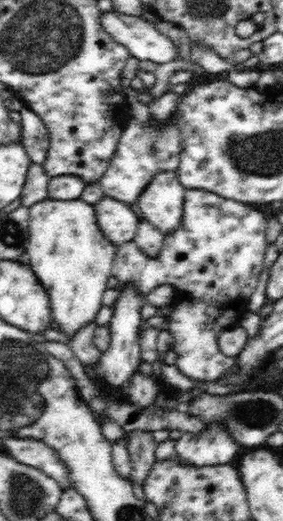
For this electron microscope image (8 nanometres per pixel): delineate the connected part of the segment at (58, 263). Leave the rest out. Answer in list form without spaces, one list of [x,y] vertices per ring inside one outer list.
[[[46,197],[29,209],[29,244],[26,250],[29,265],[48,293],[51,319],[58,324],[60,332],[72,338],[80,328],[94,322],[102,308],[108,278],[113,276],[117,246],[110,243],[100,230],[94,205],[81,198],[56,200]]]

